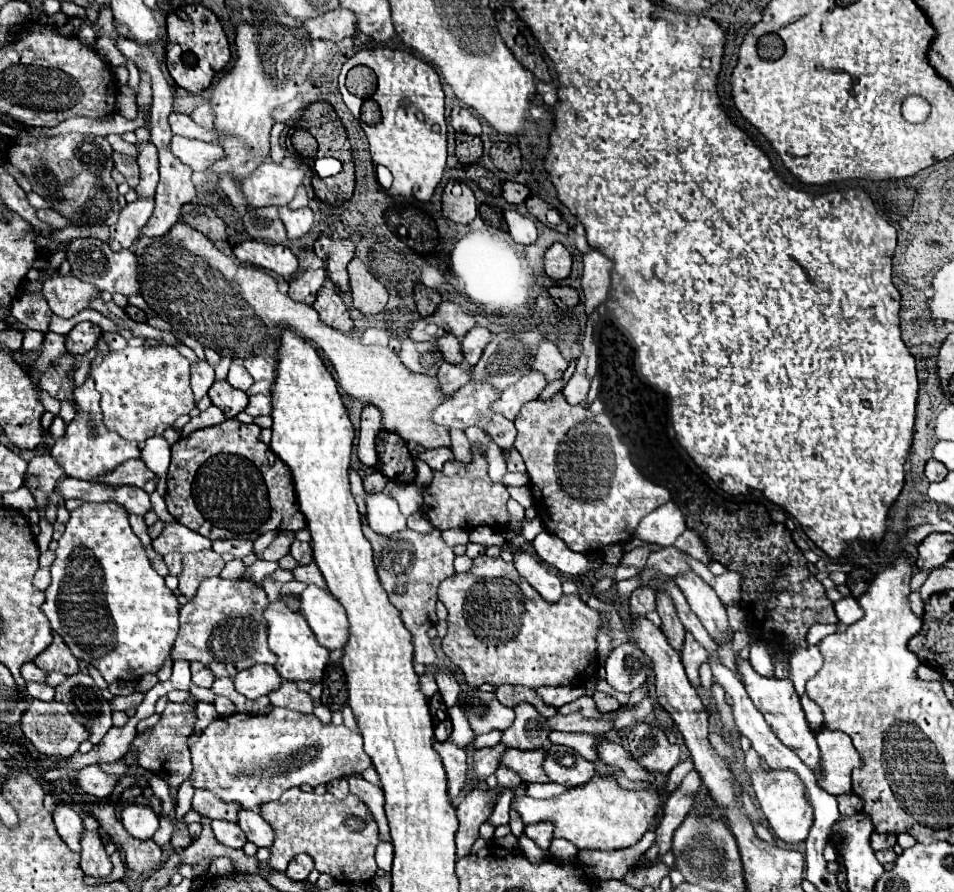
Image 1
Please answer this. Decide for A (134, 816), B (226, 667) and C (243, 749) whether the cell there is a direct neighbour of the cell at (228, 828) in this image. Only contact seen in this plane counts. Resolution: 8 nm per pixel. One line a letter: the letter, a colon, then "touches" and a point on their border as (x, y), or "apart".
A: apart
B: apart
C: apart

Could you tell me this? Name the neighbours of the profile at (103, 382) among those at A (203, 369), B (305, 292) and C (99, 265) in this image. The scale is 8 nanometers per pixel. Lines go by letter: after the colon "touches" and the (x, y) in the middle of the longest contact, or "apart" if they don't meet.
A: touches (190, 385)
B: apart
C: apart

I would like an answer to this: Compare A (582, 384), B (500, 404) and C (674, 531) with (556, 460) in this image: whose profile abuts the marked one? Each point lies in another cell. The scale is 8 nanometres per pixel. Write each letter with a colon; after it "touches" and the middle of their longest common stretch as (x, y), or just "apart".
A: touches (568, 402)
B: touches (522, 407)
C: touches (649, 513)

